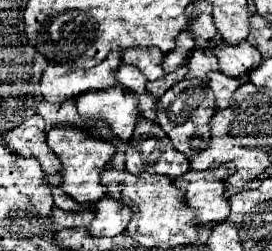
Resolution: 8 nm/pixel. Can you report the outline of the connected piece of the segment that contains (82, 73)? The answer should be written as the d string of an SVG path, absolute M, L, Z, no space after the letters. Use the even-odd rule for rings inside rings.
M110 53L102 63L92 69L72 69L66 65L48 65L42 79L42 99L50 103L74 99L86 89L108 89L116 85L116 67L122 53Z

